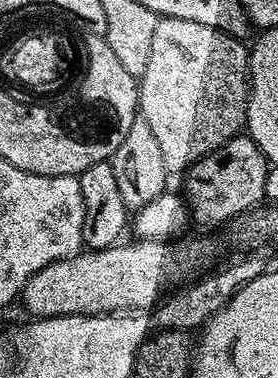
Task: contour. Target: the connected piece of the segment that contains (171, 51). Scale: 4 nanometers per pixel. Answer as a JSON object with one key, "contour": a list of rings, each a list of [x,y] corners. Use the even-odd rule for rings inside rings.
{"contour":[[[163,16],[158,19],[147,70],[143,70],[139,78],[139,116],[151,125],[151,131],[163,149],[166,173],[184,173],[207,154],[218,152],[232,136],[238,135],[245,128],[249,105],[250,49],[241,44],[244,43],[236,36],[211,26],[202,26],[200,22],[187,22],[187,18]]]}

